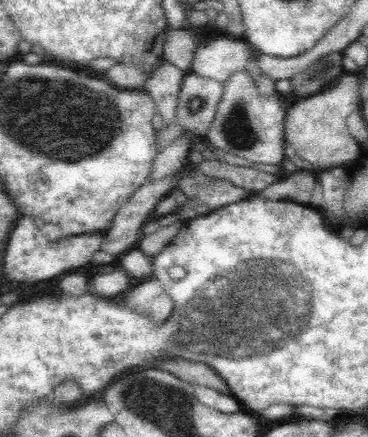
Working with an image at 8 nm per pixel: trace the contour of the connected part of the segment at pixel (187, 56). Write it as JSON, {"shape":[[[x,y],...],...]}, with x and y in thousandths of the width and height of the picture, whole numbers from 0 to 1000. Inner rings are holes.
{"shape":[[[459,66],[440,133],[508,167],[519,156],[527,114],[538,105],[527,66]]]}

